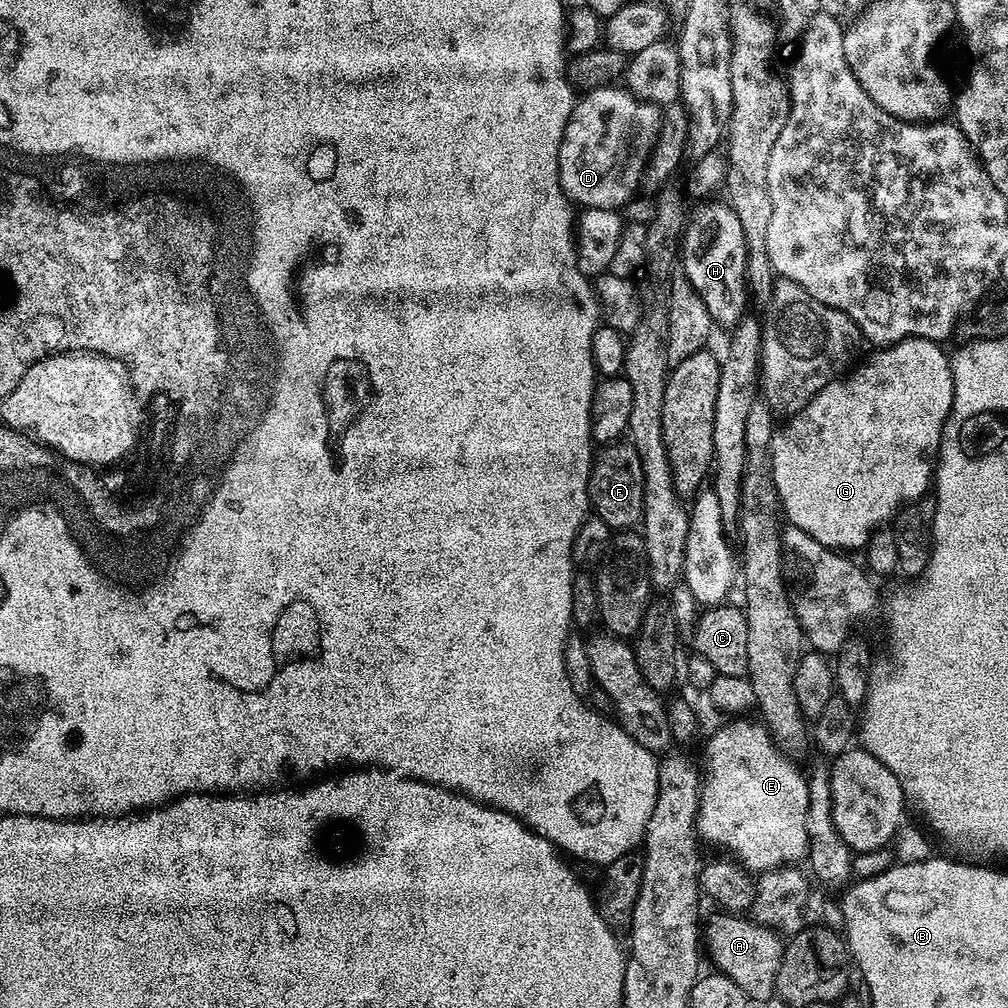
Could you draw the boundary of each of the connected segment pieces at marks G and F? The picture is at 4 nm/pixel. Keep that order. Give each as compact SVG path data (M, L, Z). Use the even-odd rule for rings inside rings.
M917 336L881 347L879 350L873 351L876 353L865 364L858 365L859 363L857 363L843 378L831 380L821 392L814 394L814 398L810 402L806 402L803 410L787 417L783 421L784 425L781 423L775 429L771 445L773 480L774 486L777 487L783 515L791 527L810 534L810 538L822 542L826 547L833 550L848 550L844 548L860 550L867 545L868 539L874 535L877 529L887 525L897 512L905 506L924 498L919 498L919 496L924 496L927 492L929 495L934 484L936 461L940 455L940 439L948 421L948 416L952 413L952 403L954 402L952 362L949 353L947 351L944 353L940 348L943 347L937 341L923 340Z
M613 442L601 447L592 461L592 473L588 479L588 502L595 519L601 520L612 530L632 530L641 523L643 514L642 465L634 446L629 442Z

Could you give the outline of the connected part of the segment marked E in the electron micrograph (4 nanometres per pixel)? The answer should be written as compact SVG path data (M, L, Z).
M732 718L724 724L712 737L708 740L708 780L703 781L702 791L700 794L700 810L698 813L698 832L705 841L717 840L720 844L725 844L739 863L743 864L745 868L751 870L753 873L759 874L768 872L771 868L779 868L781 866L792 866L797 862L803 861L808 855L808 838L806 830L806 814L807 814L807 779L803 771L800 772L783 756L781 745L773 739L773 736L765 728L763 723L746 720L748 718Z

